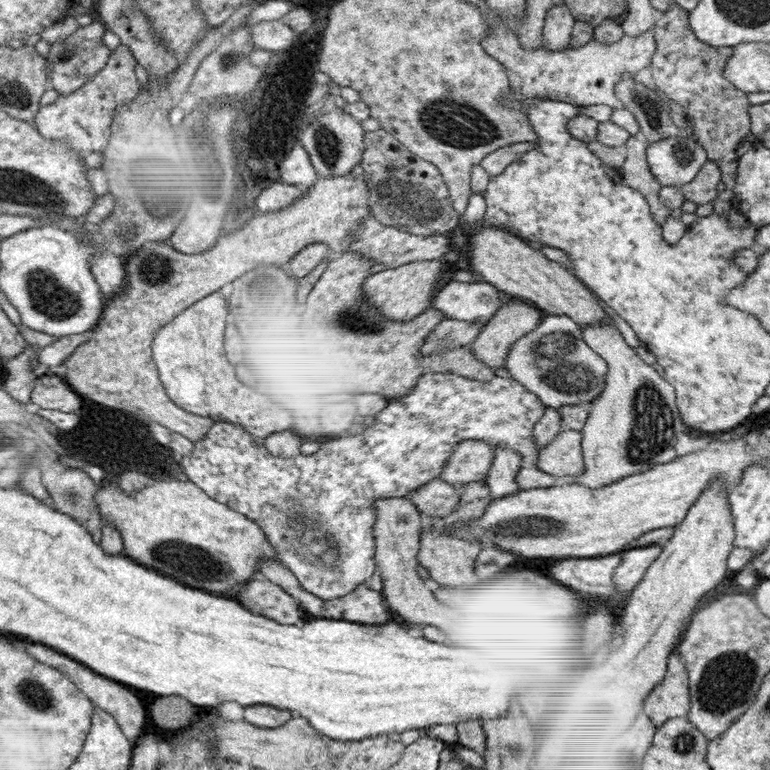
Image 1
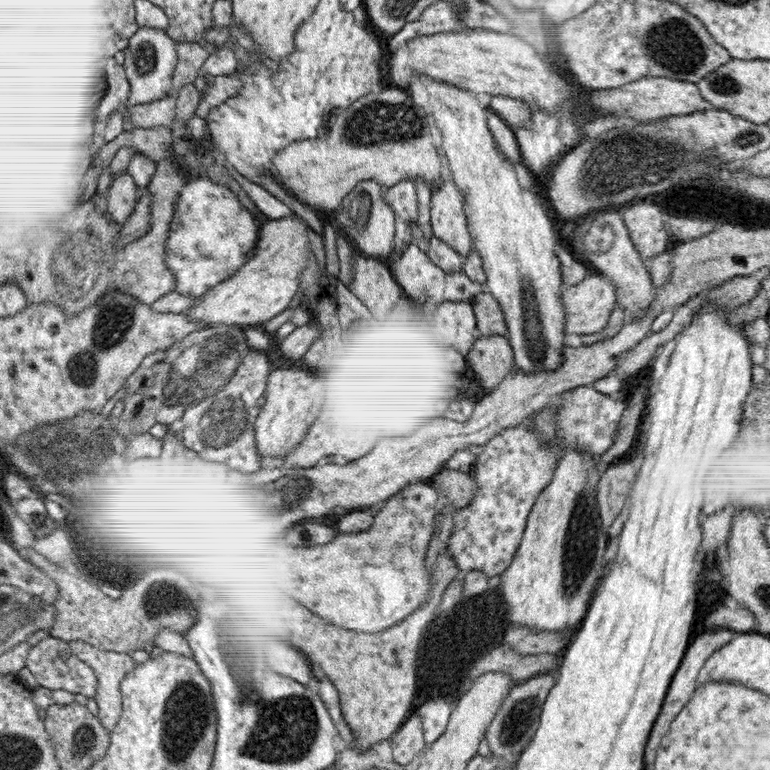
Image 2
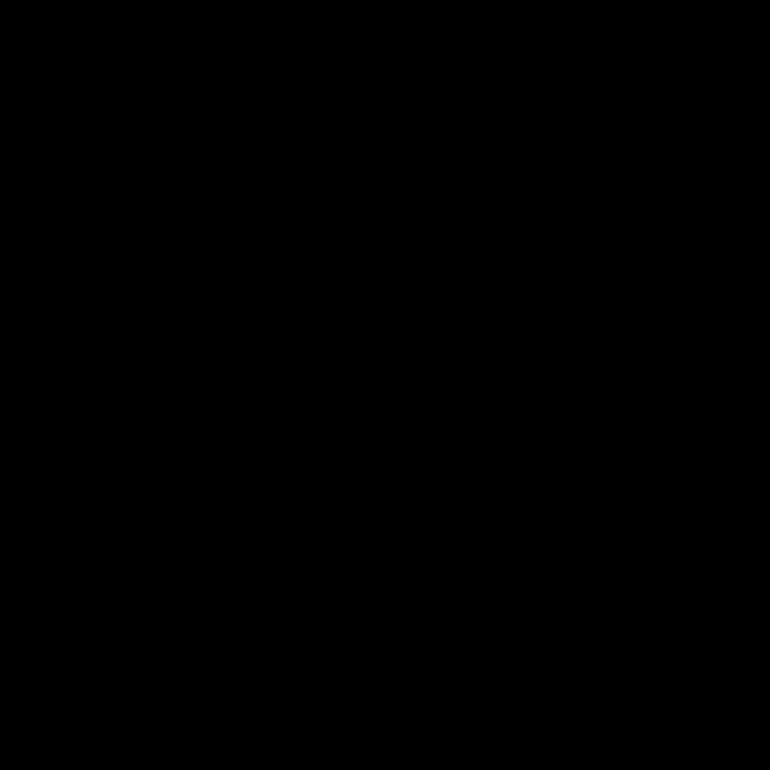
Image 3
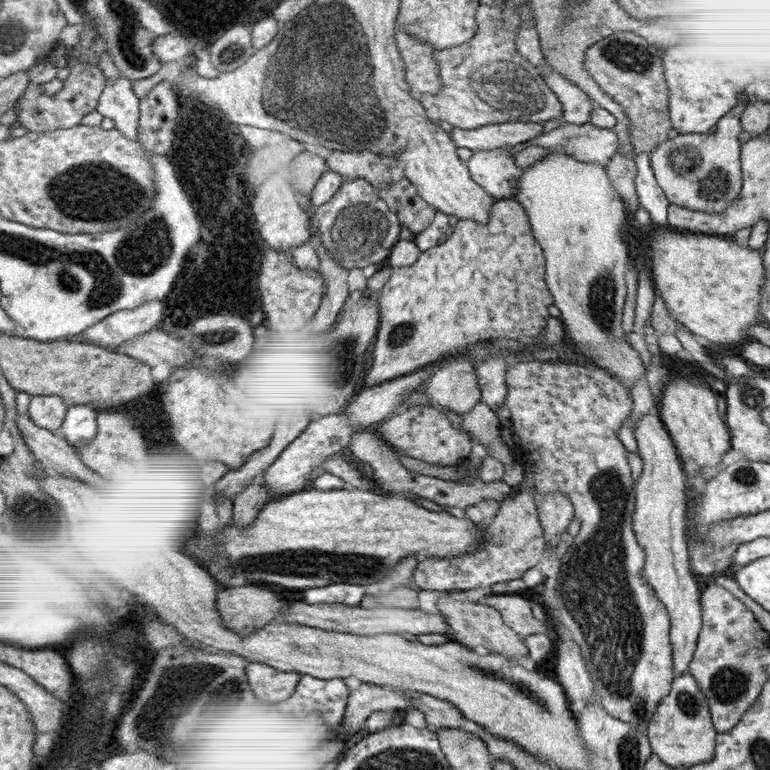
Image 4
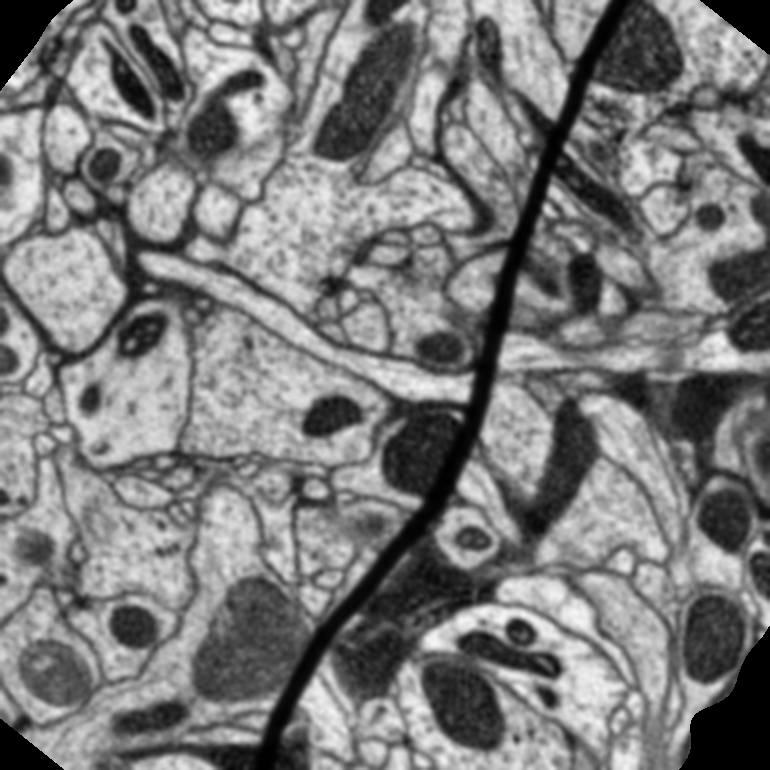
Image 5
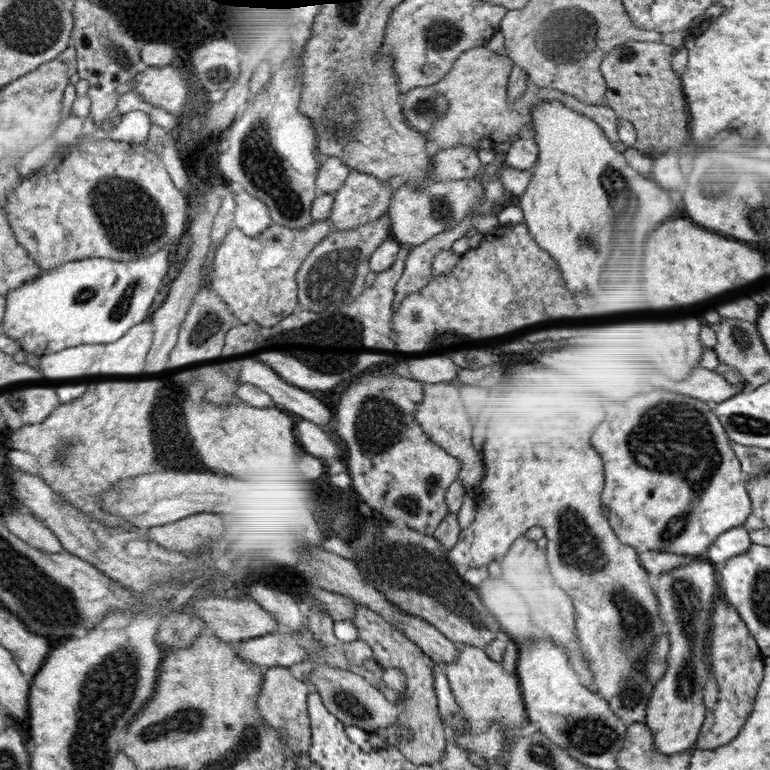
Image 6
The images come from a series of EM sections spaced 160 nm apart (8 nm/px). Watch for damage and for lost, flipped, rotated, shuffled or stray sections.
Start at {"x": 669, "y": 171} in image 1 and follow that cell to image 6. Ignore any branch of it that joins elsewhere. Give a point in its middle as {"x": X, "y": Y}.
{"x": 749, "y": 200}

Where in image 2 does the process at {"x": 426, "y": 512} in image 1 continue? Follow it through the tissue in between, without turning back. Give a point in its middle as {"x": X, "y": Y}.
{"x": 491, "y": 357}

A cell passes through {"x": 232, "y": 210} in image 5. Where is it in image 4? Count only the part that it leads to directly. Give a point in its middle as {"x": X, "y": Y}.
{"x": 661, "y": 497}

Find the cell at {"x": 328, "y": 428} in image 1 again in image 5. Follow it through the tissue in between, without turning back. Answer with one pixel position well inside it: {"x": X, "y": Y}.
{"x": 256, "y": 392}

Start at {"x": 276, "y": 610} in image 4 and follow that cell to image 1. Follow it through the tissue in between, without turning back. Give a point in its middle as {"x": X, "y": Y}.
{"x": 262, "y": 598}

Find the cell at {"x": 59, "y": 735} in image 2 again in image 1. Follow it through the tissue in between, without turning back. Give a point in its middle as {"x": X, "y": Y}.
{"x": 16, "y": 80}

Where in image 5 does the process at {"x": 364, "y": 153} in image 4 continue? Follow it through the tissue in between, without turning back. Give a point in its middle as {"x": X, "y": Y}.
{"x": 279, "y": 553}

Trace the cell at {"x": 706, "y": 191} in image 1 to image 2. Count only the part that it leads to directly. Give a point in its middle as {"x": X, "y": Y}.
{"x": 189, "y": 60}

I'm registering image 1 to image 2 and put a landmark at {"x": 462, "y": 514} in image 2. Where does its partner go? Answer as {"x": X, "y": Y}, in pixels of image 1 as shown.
{"x": 254, "y": 462}

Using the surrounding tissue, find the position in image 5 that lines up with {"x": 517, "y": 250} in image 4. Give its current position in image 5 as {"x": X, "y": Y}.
{"x": 210, "y": 391}

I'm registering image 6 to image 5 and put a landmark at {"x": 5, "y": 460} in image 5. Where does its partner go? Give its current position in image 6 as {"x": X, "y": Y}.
{"x": 643, "y": 87}

